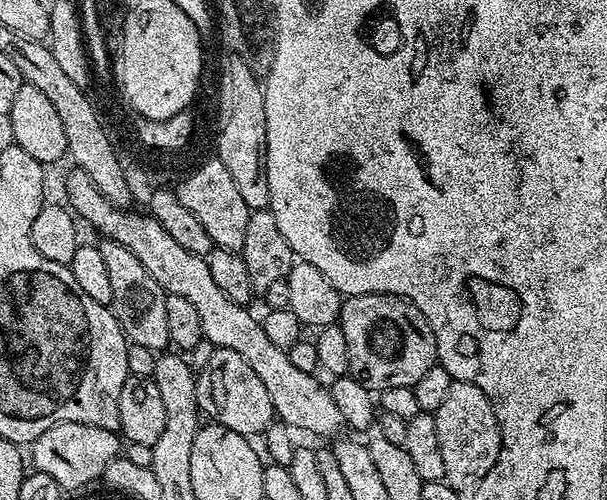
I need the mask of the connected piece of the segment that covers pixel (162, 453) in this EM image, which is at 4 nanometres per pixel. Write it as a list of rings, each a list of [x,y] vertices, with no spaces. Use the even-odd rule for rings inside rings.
[[[166,351],[154,358],[153,379],[160,396],[164,398],[164,432],[152,446],[150,468],[155,471],[182,469],[182,477],[188,479],[192,475],[192,439],[196,439],[200,428],[200,410],[195,370],[190,370],[189,363],[182,357],[185,356],[174,351]]]

